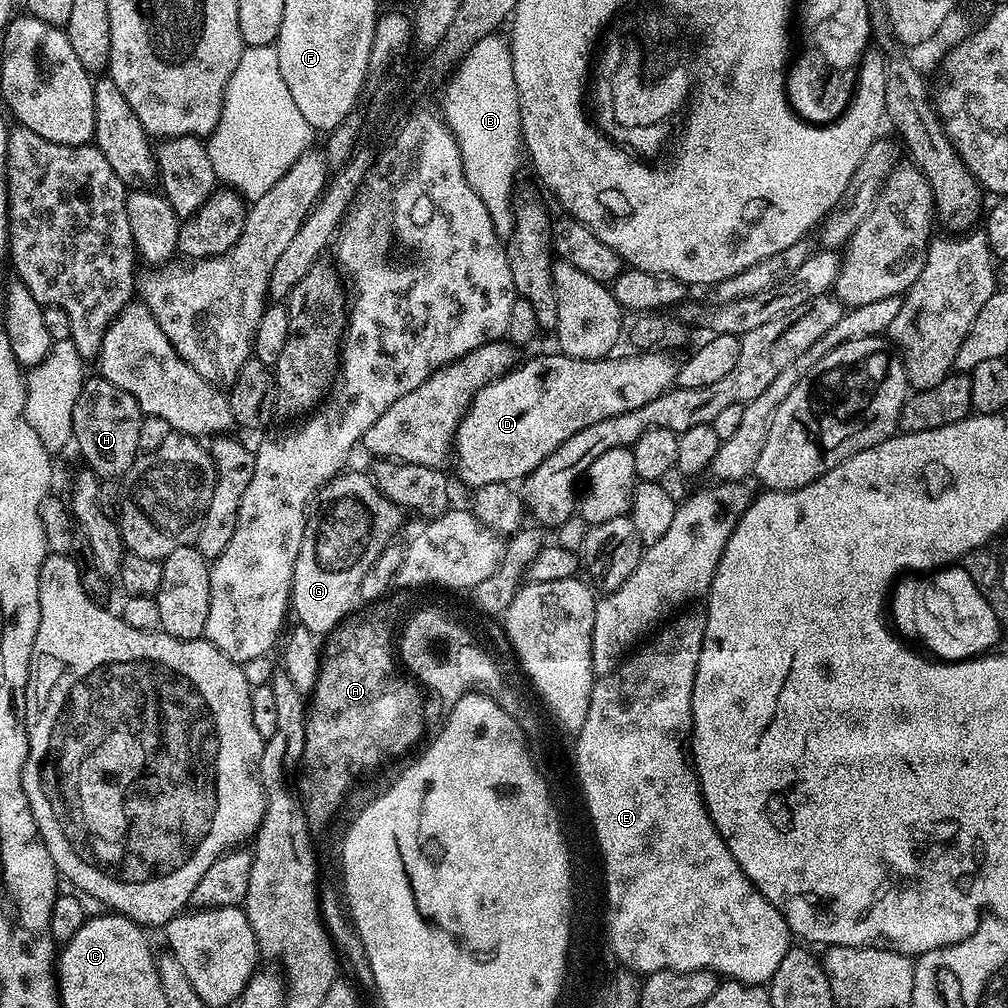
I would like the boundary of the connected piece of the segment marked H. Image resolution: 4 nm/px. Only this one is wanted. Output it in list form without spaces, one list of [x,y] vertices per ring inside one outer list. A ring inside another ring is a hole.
[[[100,374],[89,375],[78,394],[73,410],[72,439],[74,448],[80,451],[87,467],[101,481],[116,480],[133,471],[138,453],[139,430],[142,413],[138,402],[126,390],[119,389],[113,382]]]

